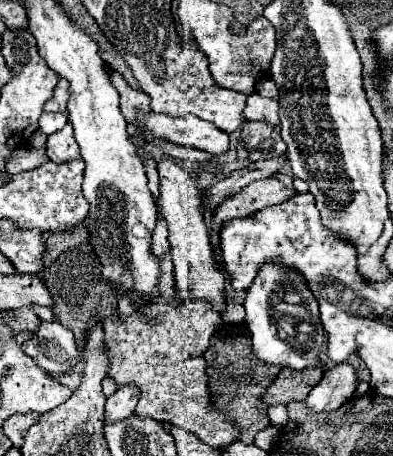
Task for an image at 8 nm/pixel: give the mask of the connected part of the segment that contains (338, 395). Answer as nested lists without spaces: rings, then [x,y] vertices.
[[[350,363],[334,365],[324,373],[322,381],[310,391],[304,403],[312,413],[330,413],[354,395],[356,385],[358,379]]]

